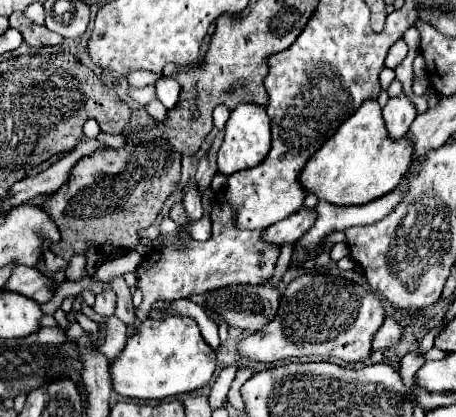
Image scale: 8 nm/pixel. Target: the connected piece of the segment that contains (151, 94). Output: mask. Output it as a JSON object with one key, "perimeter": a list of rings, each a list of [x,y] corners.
{"perimeter":[[[144,86],[144,88],[130,88],[130,96],[140,102],[140,104],[150,104],[152,100],[156,100],[156,88],[152,86]]]}

